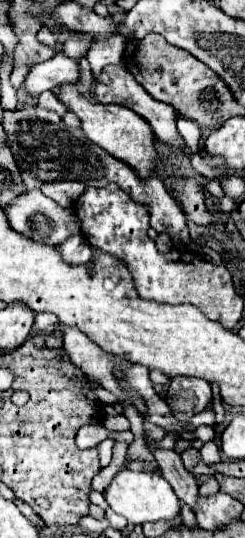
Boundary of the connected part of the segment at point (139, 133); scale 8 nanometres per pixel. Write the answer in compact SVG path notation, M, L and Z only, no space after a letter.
M61 84L59 88L61 88L61 92L59 92L57 100L67 110L71 110L79 116L81 130L83 130L83 134L87 134L87 138L91 138L91 142L95 142L103 150L111 152L115 158L123 158L123 162L133 166L139 172L139 176L143 176L143 178L147 178L153 172L153 166L155 166L153 164L153 160L155 160L153 132L151 132L151 126L143 118L139 118L139 114L135 114L133 110L119 106L119 104L91 102L77 92L75 84Z

